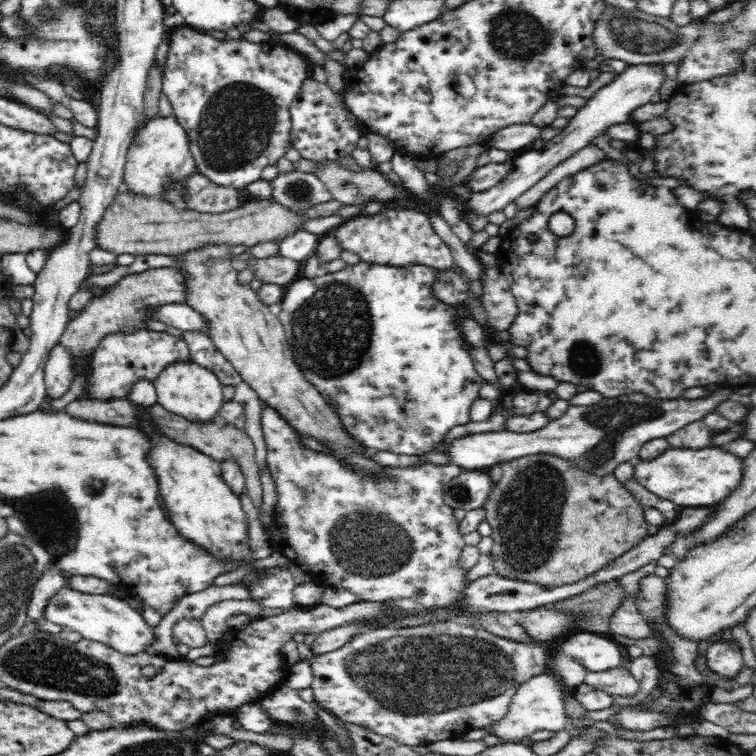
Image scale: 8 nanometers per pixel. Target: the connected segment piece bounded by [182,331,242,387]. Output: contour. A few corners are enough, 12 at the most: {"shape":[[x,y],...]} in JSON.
{"shape":[[184,331],[191,360],[210,369],[223,386],[242,378],[210,336]]}

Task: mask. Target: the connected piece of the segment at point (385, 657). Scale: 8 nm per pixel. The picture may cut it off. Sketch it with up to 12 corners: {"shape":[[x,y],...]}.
{"shape":[[434,621],[312,657],[314,703],[406,745],[502,720],[545,645]]}

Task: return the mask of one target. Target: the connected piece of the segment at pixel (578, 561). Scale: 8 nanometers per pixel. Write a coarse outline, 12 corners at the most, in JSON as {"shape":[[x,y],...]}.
{"shape":[[501,463],[493,574],[548,588],[648,536],[613,474]]}

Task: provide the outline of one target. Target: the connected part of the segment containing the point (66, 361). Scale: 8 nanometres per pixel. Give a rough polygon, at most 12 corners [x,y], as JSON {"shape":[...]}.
{"shape":[[60,343],[44,370],[47,397],[61,399],[71,388],[72,358]]}

